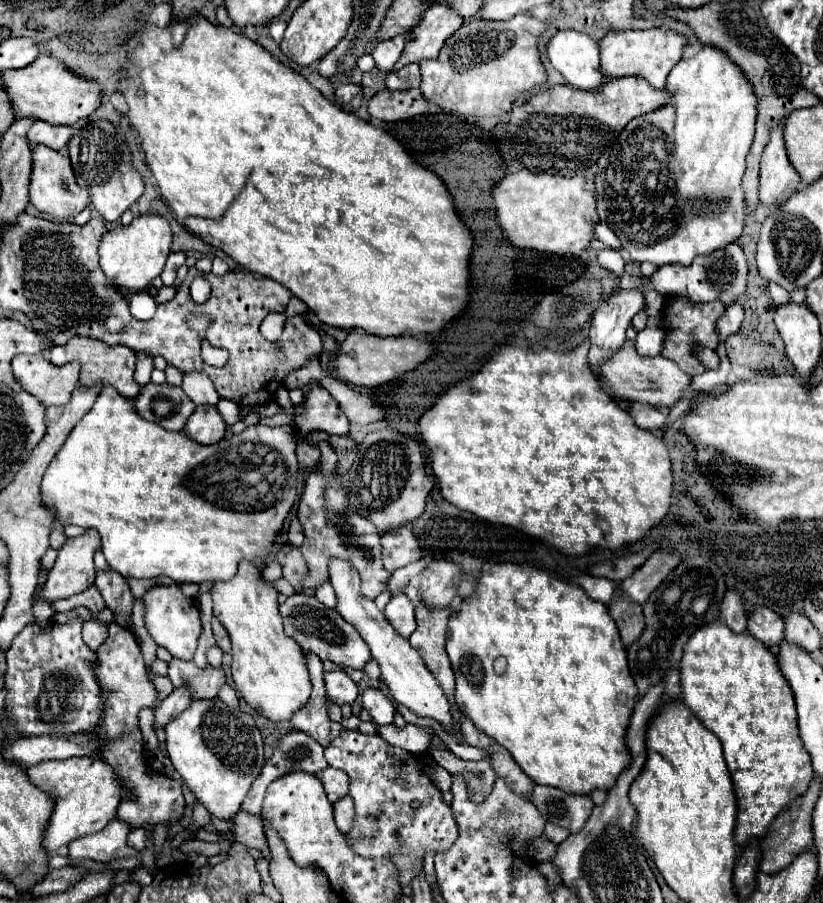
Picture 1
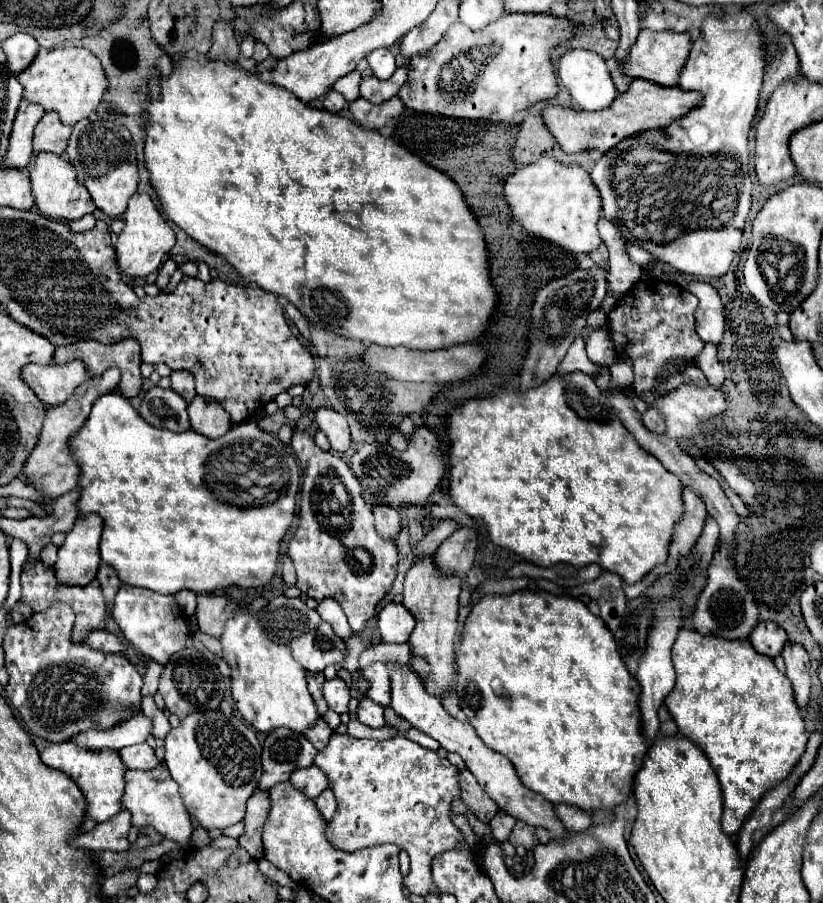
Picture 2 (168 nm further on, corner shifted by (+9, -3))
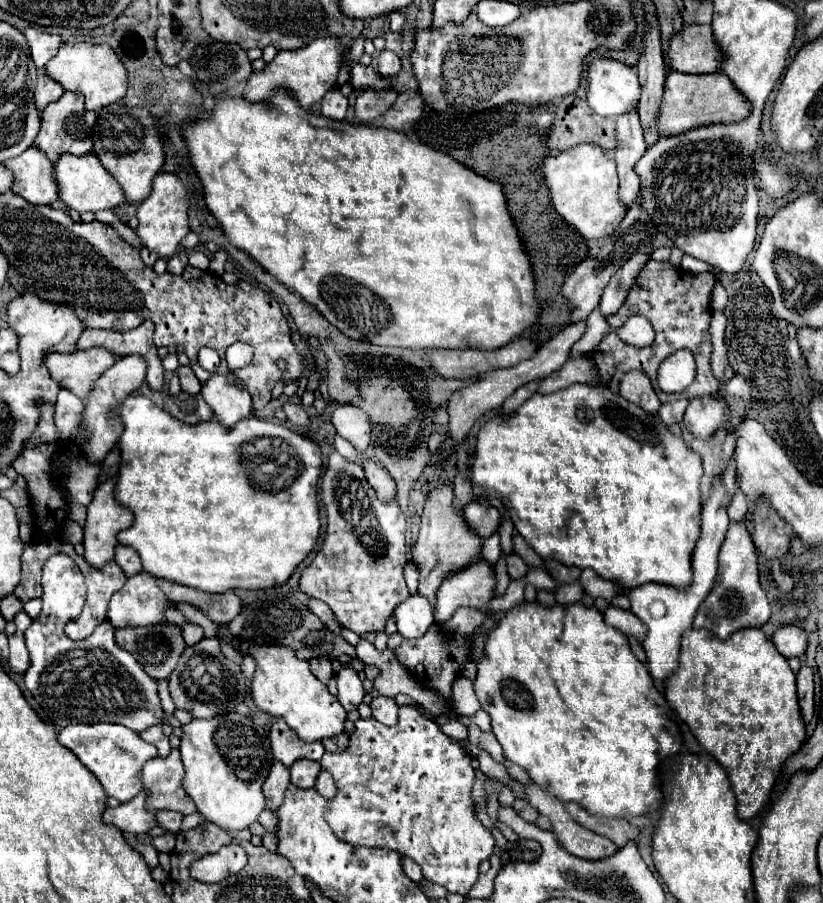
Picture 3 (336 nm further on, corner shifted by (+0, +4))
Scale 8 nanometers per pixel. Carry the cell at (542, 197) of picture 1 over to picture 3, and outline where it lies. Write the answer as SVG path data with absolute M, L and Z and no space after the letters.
M578 144L566 152L552 152L544 162L546 186L552 194L556 212L572 224L584 238L602 240L614 234L628 206L618 196L616 162L596 144Z

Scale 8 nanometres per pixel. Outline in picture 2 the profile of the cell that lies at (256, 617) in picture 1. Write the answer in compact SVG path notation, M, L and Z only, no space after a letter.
M245 603L235 609L229 621L225 621L221 647L231 669L233 701L249 725L263 733L277 727L303 733L307 727L311 727L311 723L315 723L319 715L307 691L307 671L293 659L289 647L281 647L267 637L259 619L249 613Z

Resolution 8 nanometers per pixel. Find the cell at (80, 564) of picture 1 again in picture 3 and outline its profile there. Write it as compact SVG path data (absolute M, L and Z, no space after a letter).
M116 476L104 480L96 492L92 502L88 504L88 522L84 528L84 558L86 562L90 562L92 566L104 566L106 562L110 562L114 558L114 548L118 544L118 532L124 528L130 528L134 522L134 514L128 512L128 508L120 506L114 498L114 488L116 488Z

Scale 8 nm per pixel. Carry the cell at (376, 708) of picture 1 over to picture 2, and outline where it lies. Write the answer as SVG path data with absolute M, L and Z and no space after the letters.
M363 697L359 701L359 709L357 709L357 717L361 723L369 725L369 727L383 727L385 725L385 717L383 717L383 707L377 705L375 701L371 701L369 697Z

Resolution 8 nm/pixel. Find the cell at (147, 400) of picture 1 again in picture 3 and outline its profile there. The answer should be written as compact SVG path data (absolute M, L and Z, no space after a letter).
M180 392L178 396L168 396L164 400L164 410L186 424L204 422L214 416L212 408L204 402L204 398L200 394L192 396L186 392Z

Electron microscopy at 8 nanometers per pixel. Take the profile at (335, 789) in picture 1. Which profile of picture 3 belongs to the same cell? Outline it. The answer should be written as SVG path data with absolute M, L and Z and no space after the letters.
M296 760L292 764L292 770L290 770L290 776L292 776L290 780L292 780L292 784L296 784L300 788L312 788L318 772L320 772L320 764L318 762Z

